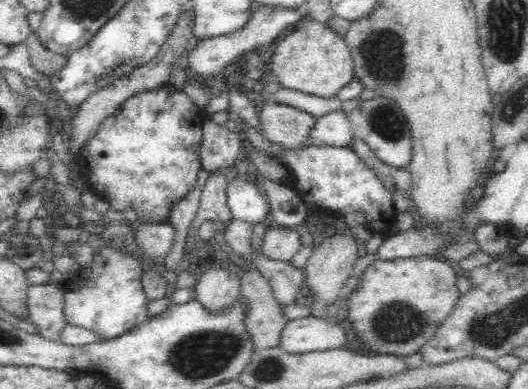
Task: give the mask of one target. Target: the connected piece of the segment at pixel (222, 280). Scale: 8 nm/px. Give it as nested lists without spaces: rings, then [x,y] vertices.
[[[225,268],[206,270],[196,286],[194,299],[205,306],[208,312],[222,312],[240,298],[241,278]]]

